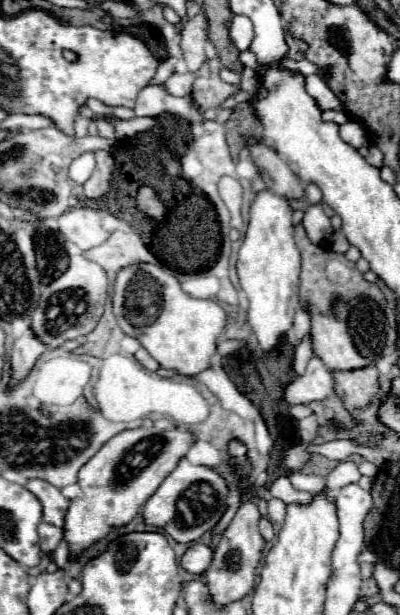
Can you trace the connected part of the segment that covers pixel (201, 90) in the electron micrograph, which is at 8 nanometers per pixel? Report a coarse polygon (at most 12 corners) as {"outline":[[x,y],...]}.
{"outline":[[209,59],[197,71],[193,101],[199,109],[237,93],[219,77],[223,63]]}

